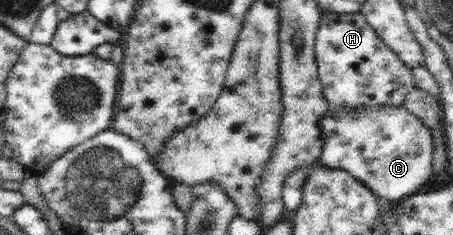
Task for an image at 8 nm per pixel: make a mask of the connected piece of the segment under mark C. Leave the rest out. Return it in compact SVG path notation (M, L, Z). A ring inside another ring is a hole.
M370 106L370 108L354 108L354 110L337 110L328 112L321 121L321 132L325 144L321 158L307 168L307 172L317 167L343 169L350 172L357 180L364 182L379 199L401 202L412 194L418 193L419 188L434 178L431 162L433 162L433 136L414 114L405 111L402 106Z

